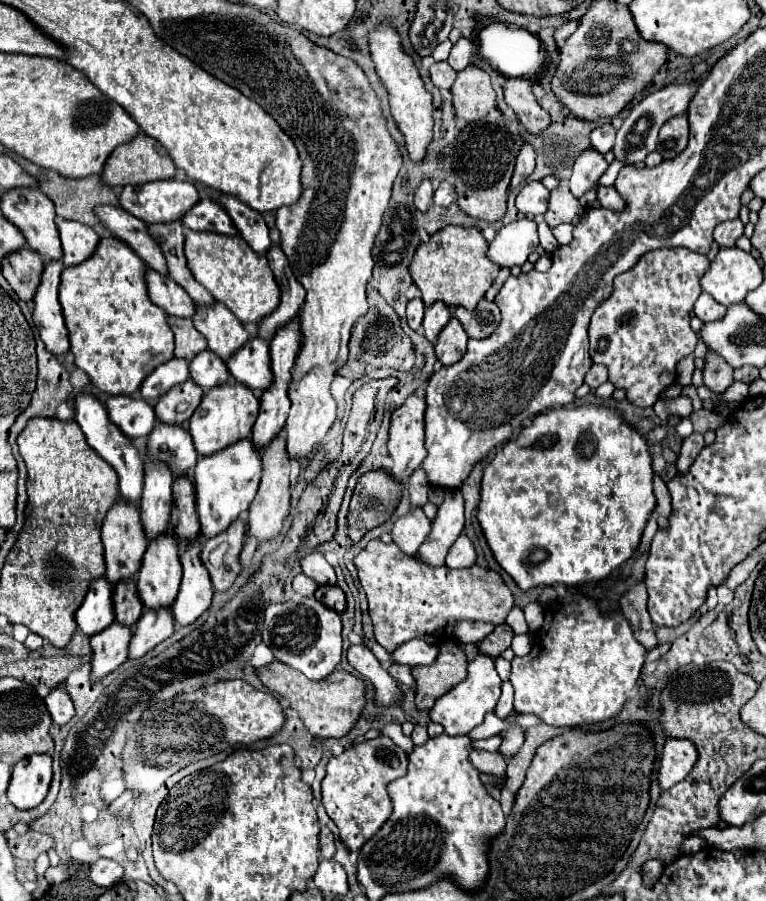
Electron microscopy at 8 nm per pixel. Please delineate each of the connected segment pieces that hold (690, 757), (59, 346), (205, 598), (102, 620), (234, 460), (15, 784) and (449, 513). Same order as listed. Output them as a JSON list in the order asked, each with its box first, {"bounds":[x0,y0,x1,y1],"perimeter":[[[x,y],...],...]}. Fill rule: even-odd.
[{"bounds":[659,739,699,791],"perimeter":[[[667,739],[659,765],[661,789],[667,791],[679,781],[683,781],[687,773],[693,769],[697,759],[699,753],[689,739]]]},{"bounds":[33,261,69,357],"perimeter":[[[61,261],[45,263],[41,285],[33,297],[33,323],[47,351],[51,351],[55,357],[65,357],[69,353],[69,333],[57,299],[61,271]]]},{"bounds":[171,535,213,627],"perimeter":[[[203,535],[183,547],[181,551],[181,565],[183,565],[183,579],[179,587],[179,595],[171,605],[171,613],[177,625],[185,627],[195,623],[209,607],[213,599],[213,587],[207,569],[203,567],[199,553]]]},{"bounds":[75,577,115,637],"perimeter":[[[105,577],[91,581],[91,587],[85,595],[85,601],[75,611],[77,627],[87,637],[101,633],[103,629],[107,629],[107,625],[111,625],[115,621],[111,593],[113,593],[113,587],[107,583]]]},{"bounds":[193,439,261,539],"perimeter":[[[251,439],[239,441],[229,449],[223,449],[223,453],[213,453],[197,463],[193,473],[195,505],[201,523],[201,533],[207,539],[223,533],[223,529],[227,529],[233,521],[239,519],[241,513],[249,509],[259,487],[259,477],[261,477],[261,457],[255,451]]]},{"bounds":[7,755,53,809],"perimeter":[[[31,755],[13,767],[7,799],[17,809],[33,809],[47,797],[53,771],[51,755]]]},{"bounds":[415,489,465,565],"perimeter":[[[459,489],[445,491],[445,499],[439,505],[437,517],[433,519],[433,531],[429,539],[419,547],[415,557],[429,565],[443,565],[445,555],[453,541],[461,535],[465,517],[463,517],[463,495]]]}]

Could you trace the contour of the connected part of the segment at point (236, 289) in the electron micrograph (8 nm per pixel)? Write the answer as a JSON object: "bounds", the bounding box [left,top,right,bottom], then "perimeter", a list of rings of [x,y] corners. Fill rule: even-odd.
{"bounds":[185,229,279,323],"perimeter":[[[185,229],[185,257],[193,277],[219,301],[225,303],[227,309],[241,323],[257,323],[265,315],[273,313],[279,305],[279,285],[273,279],[267,257],[253,253],[249,245],[237,235],[217,235],[217,233],[201,233]]]}

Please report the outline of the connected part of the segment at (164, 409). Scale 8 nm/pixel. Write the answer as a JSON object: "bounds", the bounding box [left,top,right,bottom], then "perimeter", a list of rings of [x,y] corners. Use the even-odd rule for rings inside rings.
{"bounds":[155,381,203,425],"perimeter":[[[185,381],[183,385],[173,387],[165,393],[155,405],[157,419],[167,425],[183,425],[191,419],[195,409],[203,399],[203,389],[199,389],[193,381]]]}

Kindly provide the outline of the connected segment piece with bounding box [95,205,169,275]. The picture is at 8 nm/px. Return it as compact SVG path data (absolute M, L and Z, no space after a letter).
M99 205L95 211L97 211L97 217L101 219L103 227L107 227L113 233L113 237L123 239L127 245L131 245L131 249L151 269L159 271L159 275L169 275L167 259L165 259L159 243L151 237L149 227L143 225L143 221L139 221L137 217L131 217L131 213L127 213L125 209L111 207L111 205Z

